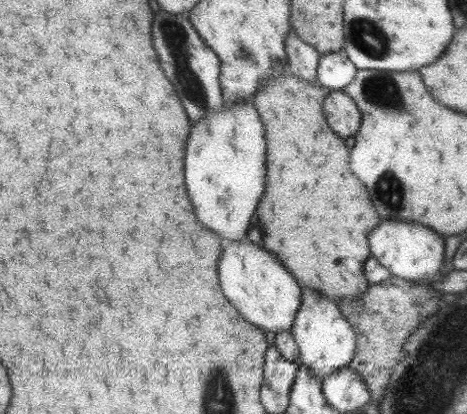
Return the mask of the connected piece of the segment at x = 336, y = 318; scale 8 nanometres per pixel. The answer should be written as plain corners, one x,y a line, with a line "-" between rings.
301,287
299,299
297,315
289,331
298,347
298,363
303,363
309,374
321,383
321,380
337,372
337,369
348,366
356,346
356,335
341,315
338,305
329,301
325,295
309,287

